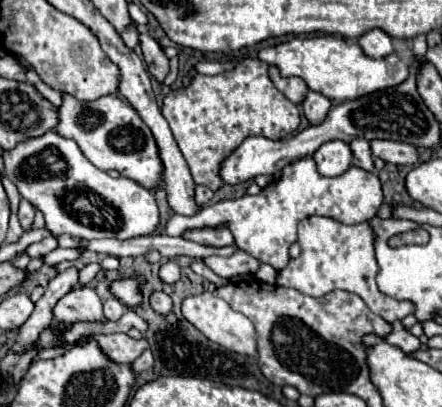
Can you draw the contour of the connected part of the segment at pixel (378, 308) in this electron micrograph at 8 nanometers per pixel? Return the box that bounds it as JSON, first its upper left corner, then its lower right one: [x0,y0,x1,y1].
[277,216,415,322]

